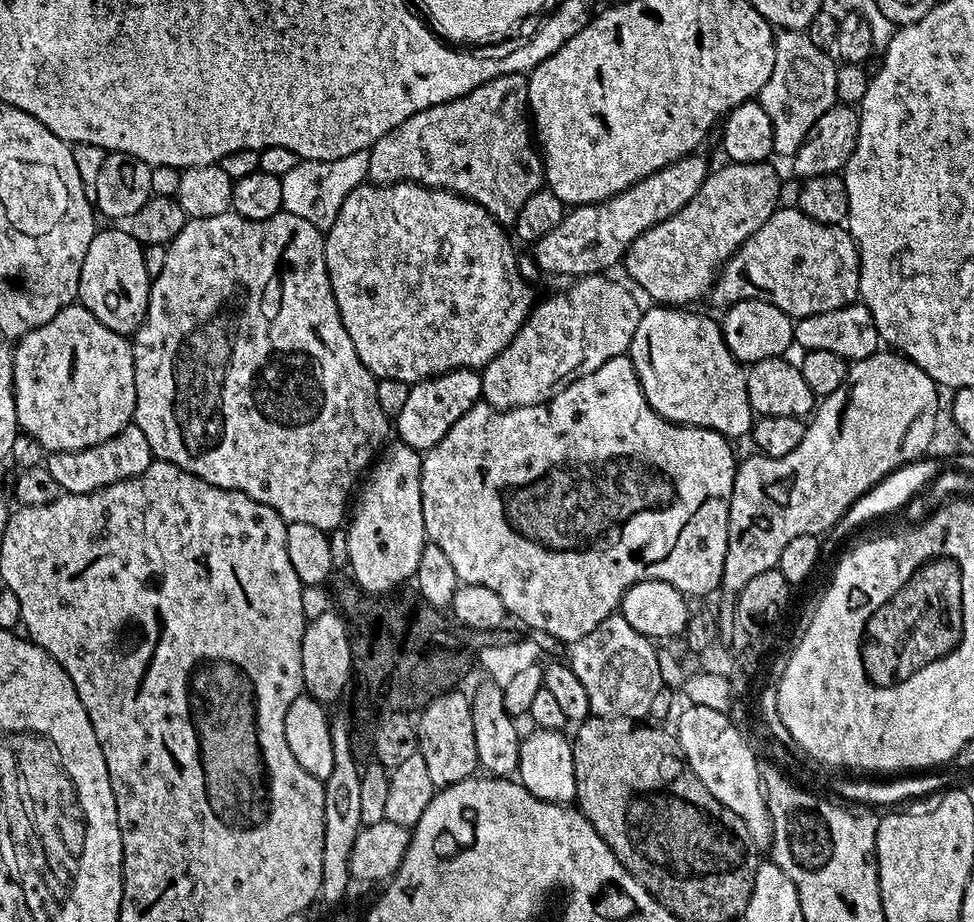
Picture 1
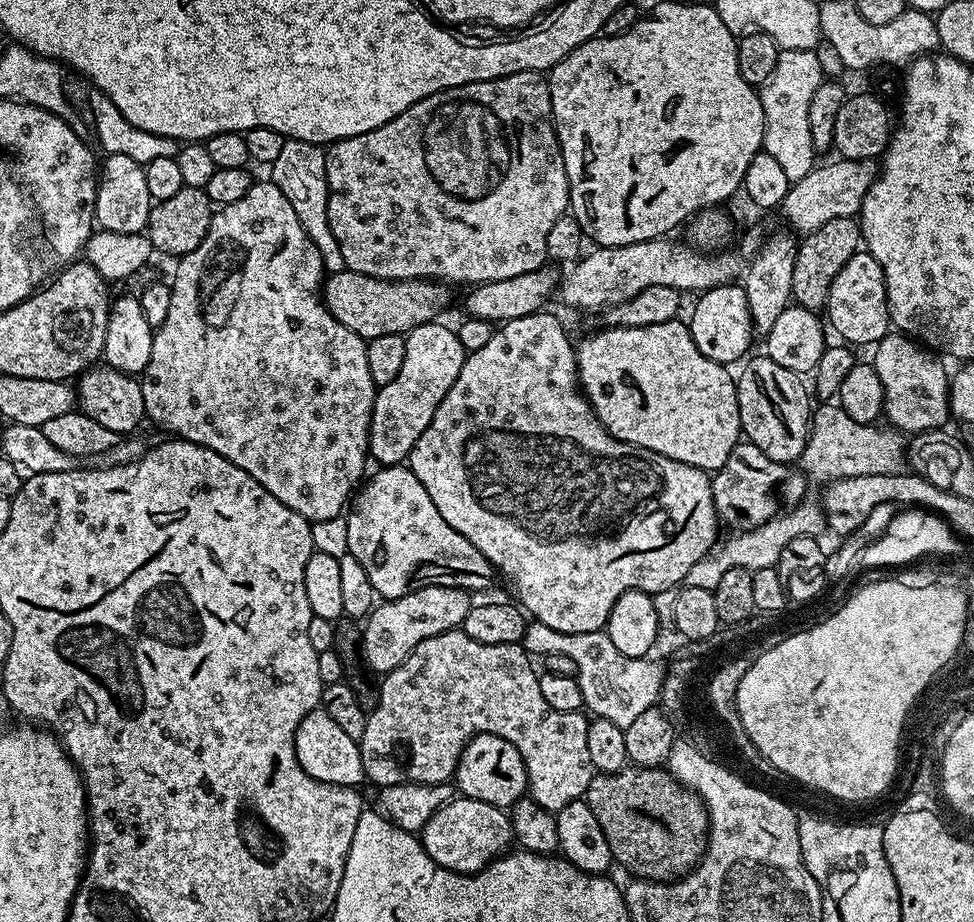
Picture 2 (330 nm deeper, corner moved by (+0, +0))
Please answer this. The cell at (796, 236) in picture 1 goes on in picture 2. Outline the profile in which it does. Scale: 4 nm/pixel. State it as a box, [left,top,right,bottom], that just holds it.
[827,250,889,346]

